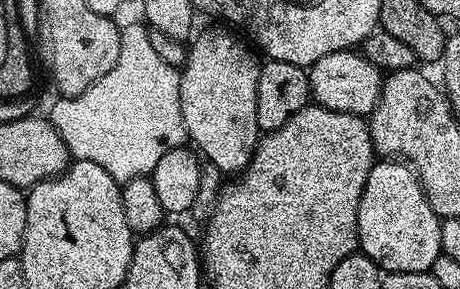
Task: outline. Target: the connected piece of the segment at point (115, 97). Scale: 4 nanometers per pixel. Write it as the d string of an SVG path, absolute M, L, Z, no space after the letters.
M129 23L120 28L121 46L116 63L79 97L55 100L49 120L66 143L68 154L80 161L97 163L120 185L129 179L148 176L166 151L182 148L188 140L181 116L180 70L162 61L150 45L148 28L142 23Z

